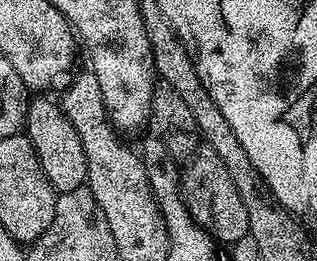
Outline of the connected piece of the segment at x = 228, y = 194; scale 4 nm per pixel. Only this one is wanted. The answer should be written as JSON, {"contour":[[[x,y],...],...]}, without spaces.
{"contour":[[[197,146],[195,155],[183,164],[180,172],[180,194],[192,214],[192,220],[199,227],[207,229],[208,234],[221,244],[233,245],[240,238],[249,235],[246,205],[242,205],[242,197],[238,197],[238,189],[234,186],[226,165],[222,165],[222,157],[218,157],[212,147]]]}

